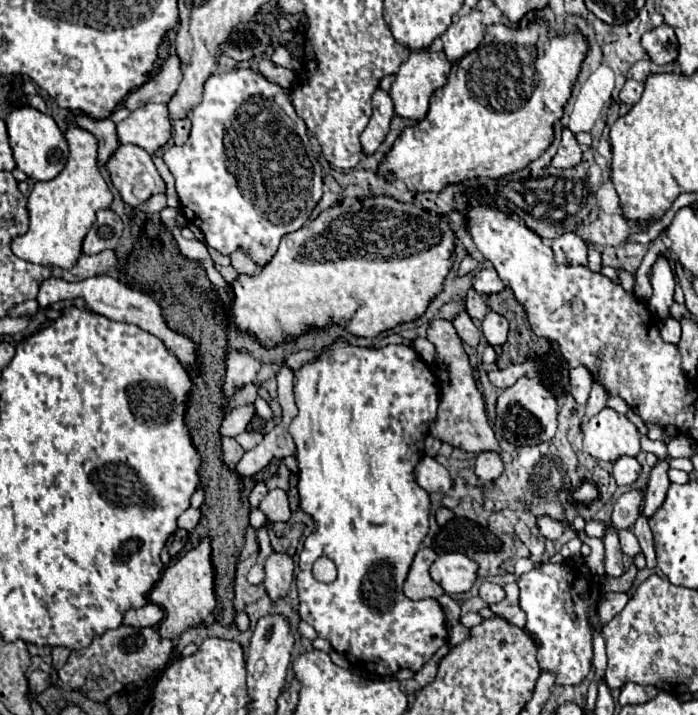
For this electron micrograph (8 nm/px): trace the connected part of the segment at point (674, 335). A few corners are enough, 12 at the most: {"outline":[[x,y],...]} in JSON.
{"outline":[[668,317],[660,325],[666,343],[680,343],[682,327]]}

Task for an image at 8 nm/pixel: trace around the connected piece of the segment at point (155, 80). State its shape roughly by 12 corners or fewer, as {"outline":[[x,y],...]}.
{"outline":[[180,57],[166,59],[158,75],[126,97],[134,111],[144,103],[168,103],[182,79]]}

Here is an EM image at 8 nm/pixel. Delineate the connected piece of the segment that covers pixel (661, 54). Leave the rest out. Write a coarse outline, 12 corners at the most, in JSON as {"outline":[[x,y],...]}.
{"outline":[[666,23],[642,35],[642,47],[656,65],[678,57],[674,29]]}

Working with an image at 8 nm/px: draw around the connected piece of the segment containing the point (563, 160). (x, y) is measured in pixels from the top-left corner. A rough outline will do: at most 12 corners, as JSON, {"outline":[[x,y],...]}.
{"outline":[[564,129],[552,165],[576,167],[582,161],[576,137]]}

